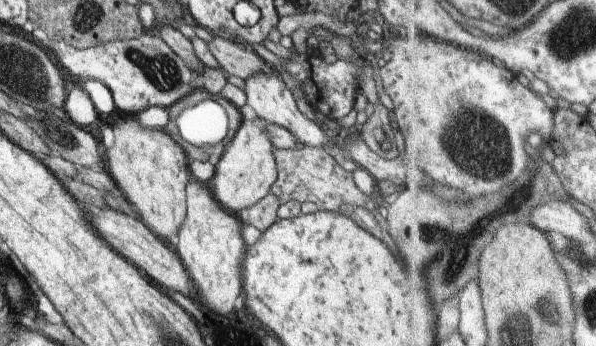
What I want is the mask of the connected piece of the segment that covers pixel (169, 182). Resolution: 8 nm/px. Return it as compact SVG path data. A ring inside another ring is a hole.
M122 118L114 126L114 146L107 152L108 170L116 186L128 198L132 209L140 215L141 222L162 242L173 249L177 233L181 230L187 216L185 189L190 180L188 159L184 150L165 132L164 129L148 129L142 127L133 118Z

